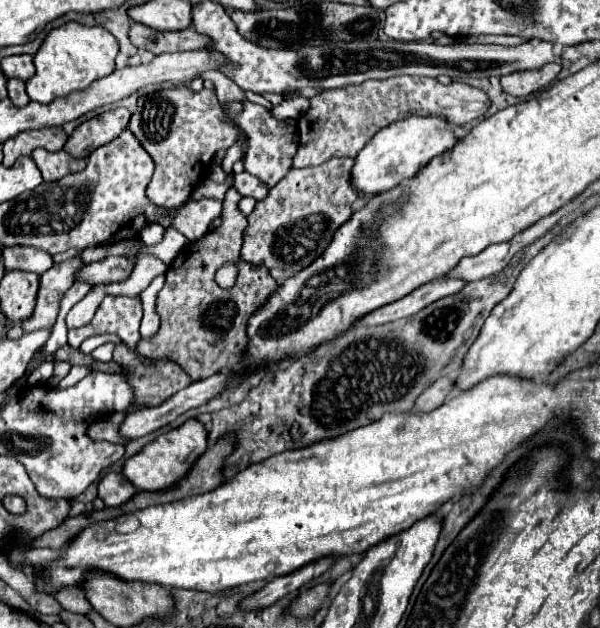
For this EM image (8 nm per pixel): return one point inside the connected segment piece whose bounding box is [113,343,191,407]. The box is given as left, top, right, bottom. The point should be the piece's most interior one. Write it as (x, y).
(154, 384)

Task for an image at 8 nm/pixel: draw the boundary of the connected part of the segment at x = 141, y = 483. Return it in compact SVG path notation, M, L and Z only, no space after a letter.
M189 419L177 429L171 429L165 435L159 435L155 441L147 443L137 455L129 457L123 465L123 475L141 491L161 491L165 487L171 487L191 465L197 461L199 455L203 455L207 449L207 429L201 421Z

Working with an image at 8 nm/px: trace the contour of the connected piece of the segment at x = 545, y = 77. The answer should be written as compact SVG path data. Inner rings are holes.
M545 65L545 69L533 69L533 71L519 71L513 75L501 77L501 87L505 93L513 97L527 97L549 83L557 79L561 71L561 65Z

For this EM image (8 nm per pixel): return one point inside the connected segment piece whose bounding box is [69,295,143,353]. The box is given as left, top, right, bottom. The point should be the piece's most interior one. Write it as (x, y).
(118, 314)

